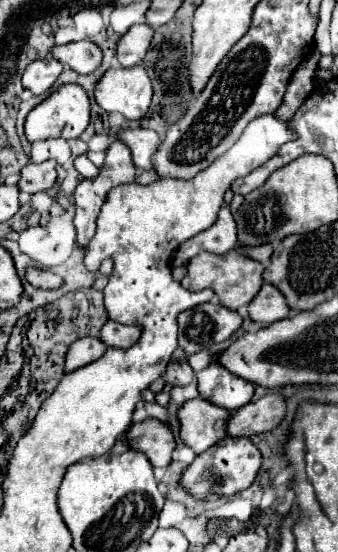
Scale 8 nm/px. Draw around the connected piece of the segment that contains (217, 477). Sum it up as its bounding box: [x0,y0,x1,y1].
[182,436,262,498]

